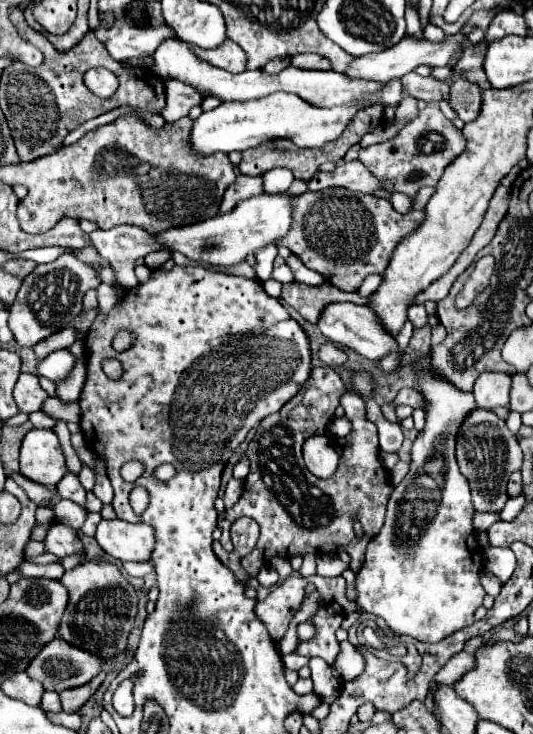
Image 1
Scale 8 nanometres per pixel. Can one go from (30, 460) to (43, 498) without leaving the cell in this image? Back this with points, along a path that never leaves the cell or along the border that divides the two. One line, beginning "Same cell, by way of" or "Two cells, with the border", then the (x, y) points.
Two cells, with the border (19, 471), (20, 473), (22, 473), (22, 475), (28, 477), (29, 480), (35, 482), (35, 484), (42, 484), (44, 485), (44, 487), (52, 489)

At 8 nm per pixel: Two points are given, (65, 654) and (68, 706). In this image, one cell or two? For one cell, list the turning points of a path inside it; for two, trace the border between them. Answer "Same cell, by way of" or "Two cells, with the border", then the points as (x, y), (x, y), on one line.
Two cells, with the border (59, 694), (61, 692), (64, 692), (65, 690), (81, 687), (82, 685), (88, 684), (90, 681), (93, 681), (100, 673), (103, 673), (104, 671)

